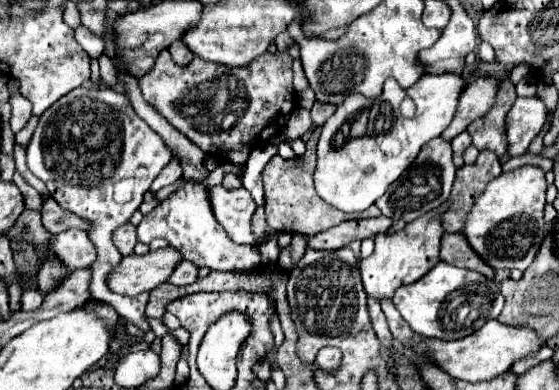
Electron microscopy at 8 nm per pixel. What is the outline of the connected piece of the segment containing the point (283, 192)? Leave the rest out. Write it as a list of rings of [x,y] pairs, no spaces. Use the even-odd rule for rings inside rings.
[[[312,136],[308,140],[308,146],[306,146],[306,154],[304,154],[304,164],[292,164],[284,158],[272,158],[264,172],[262,172],[262,178],[264,178],[264,200],[266,200],[266,218],[268,218],[268,224],[280,232],[290,232],[290,234],[318,234],[322,230],[328,230],[330,226],[336,226],[344,220],[350,220],[350,218],[372,218],[372,216],[378,216],[380,210],[376,206],[370,206],[368,210],[364,212],[358,212],[354,216],[350,214],[344,214],[344,212],[338,212],[334,208],[330,208],[330,204],[326,204],[318,194],[316,194],[316,188],[314,188],[314,164],[316,164],[316,136]]]

